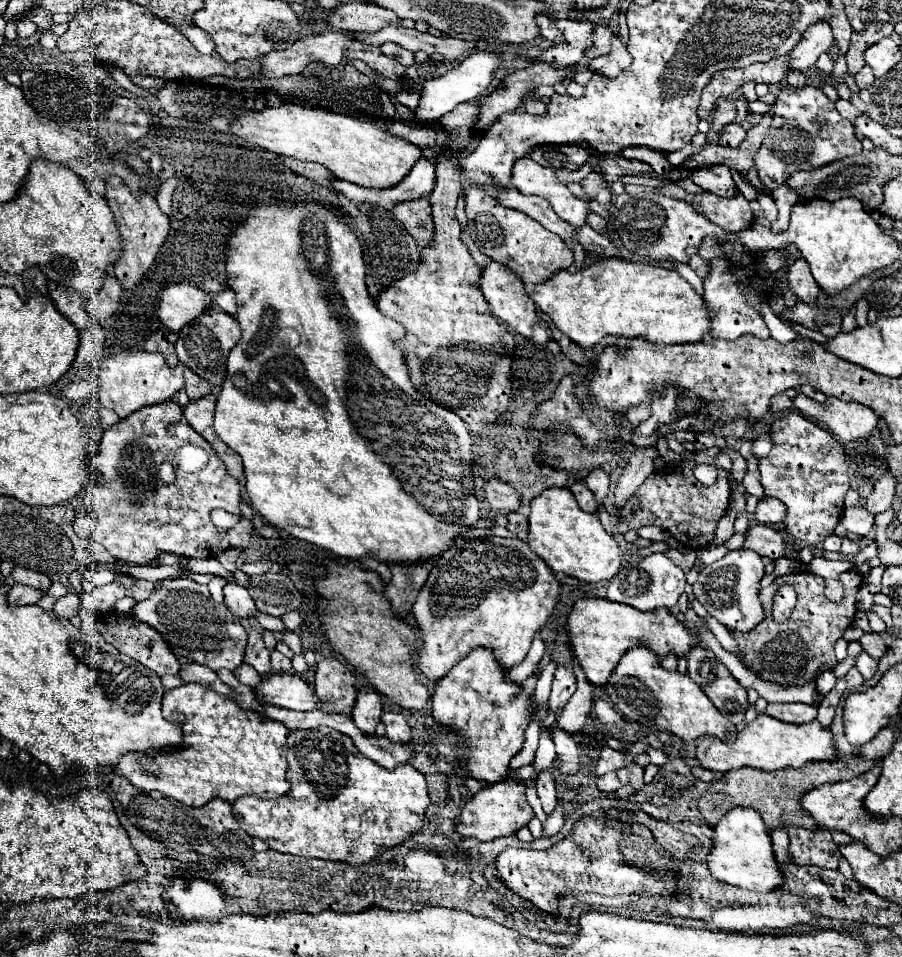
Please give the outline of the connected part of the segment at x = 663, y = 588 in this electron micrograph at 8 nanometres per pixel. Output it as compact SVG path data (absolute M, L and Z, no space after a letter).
M650 554L640 562L624 564L620 572L608 582L606 598L612 602L634 606L638 610L654 610L660 606L672 608L678 602L680 594L684 592L684 586L686 576L672 560L668 560L664 554Z

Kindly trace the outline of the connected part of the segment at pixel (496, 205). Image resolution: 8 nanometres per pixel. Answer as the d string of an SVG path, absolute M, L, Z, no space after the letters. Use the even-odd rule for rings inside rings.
M466 186L464 202L468 232L476 246L480 246L478 250L514 270L524 284L540 284L546 280L546 276L572 266L572 252L556 234L544 230L544 226L530 216L502 206L496 198L488 196L484 188Z

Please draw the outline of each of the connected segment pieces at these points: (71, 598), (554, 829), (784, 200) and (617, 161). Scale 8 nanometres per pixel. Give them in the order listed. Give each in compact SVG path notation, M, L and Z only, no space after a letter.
M68 592L62 598L58 598L54 608L52 608L52 612L58 618L72 618L72 616L78 614L78 610L80 610L80 598L76 594L72 594L72 592Z
M558 802L556 810L554 810L554 812L548 816L548 820L544 822L542 836L556 836L562 826L564 826L564 814L562 814L562 802Z
M784 184L772 192L772 198L776 202L778 207L778 220L771 223L770 230L777 234L782 232L786 226L788 226L788 220L790 220L790 210L792 206L796 204L796 196L792 196L792 190L790 188L784 188Z
M602 156L600 166L602 166L602 176L608 182L620 182L620 178L626 174L652 172L652 168L648 164L638 162L638 160L626 160L622 156Z

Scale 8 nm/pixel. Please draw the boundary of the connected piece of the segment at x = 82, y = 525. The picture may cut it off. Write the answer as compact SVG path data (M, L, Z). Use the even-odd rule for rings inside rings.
M78 514L78 516L74 518L72 526L77 536L86 537L86 535L89 535L92 530L94 530L96 520L94 520L92 516L88 516L88 514Z

